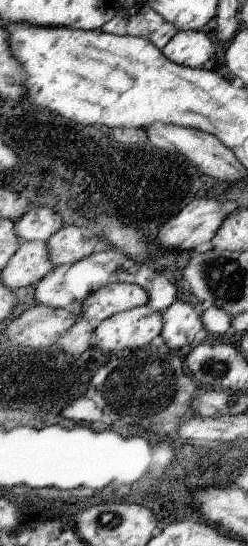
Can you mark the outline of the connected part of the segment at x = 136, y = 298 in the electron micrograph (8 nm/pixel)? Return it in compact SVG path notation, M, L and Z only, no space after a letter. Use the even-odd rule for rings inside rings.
M110 284L96 290L80 304L80 318L96 326L114 314L148 306L148 302L148 294L136 284Z

